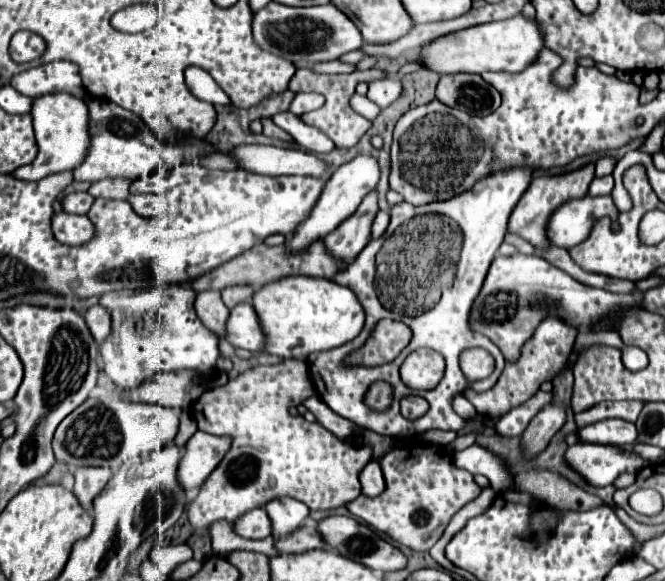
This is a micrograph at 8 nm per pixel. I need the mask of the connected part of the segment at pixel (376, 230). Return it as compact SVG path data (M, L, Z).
M378 211L378 213L376 213L376 219L374 219L374 223L372 223L372 239L378 239L378 237L386 231L388 221L390 221L388 211Z

